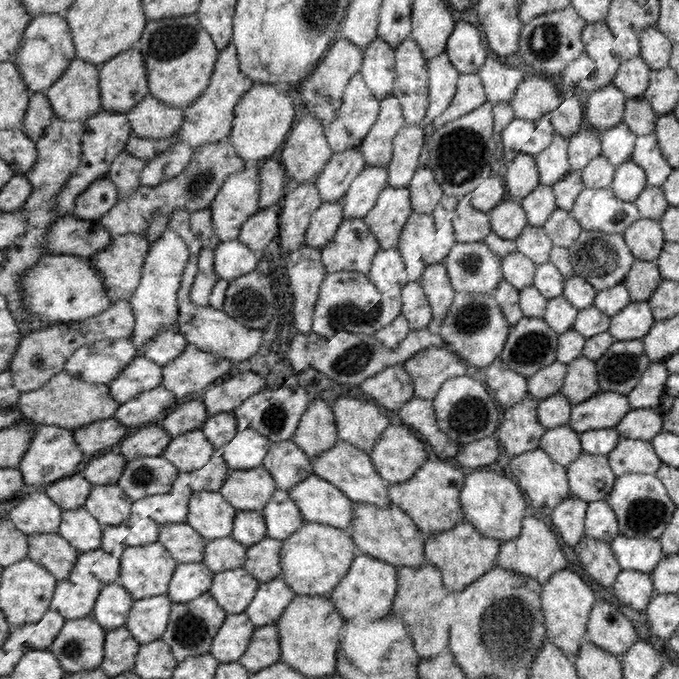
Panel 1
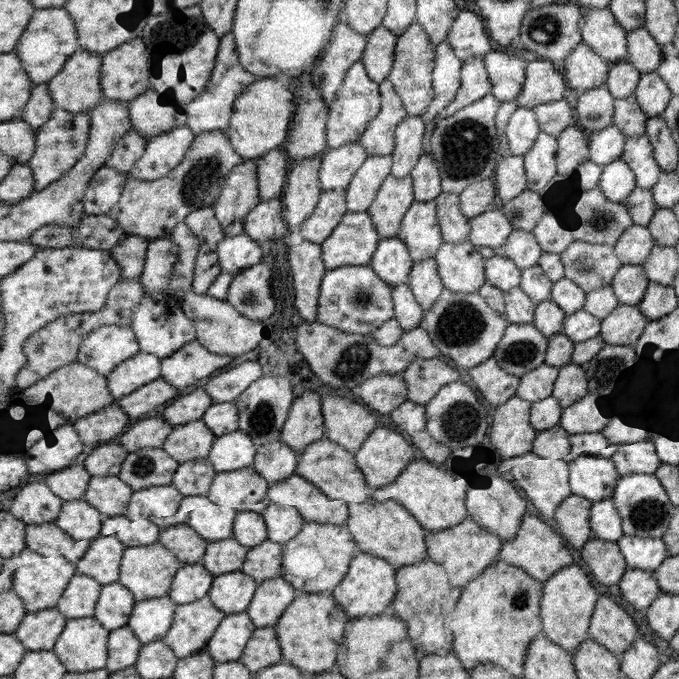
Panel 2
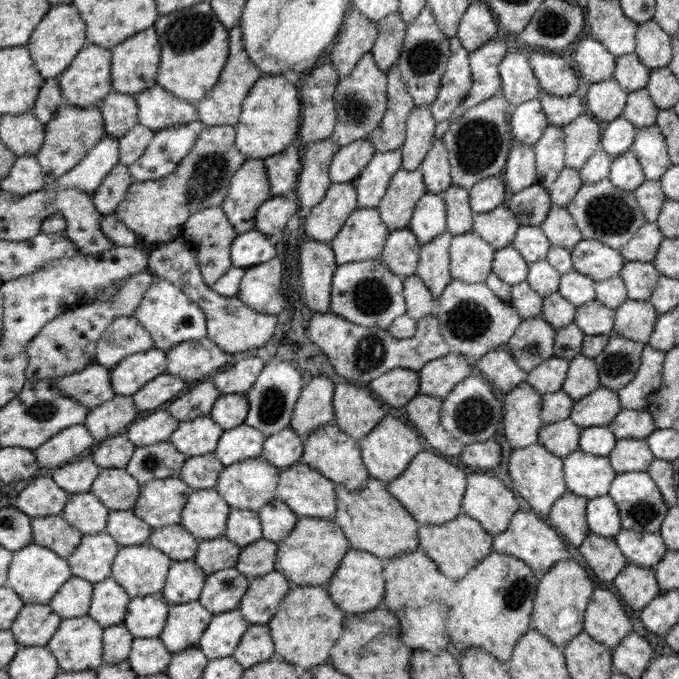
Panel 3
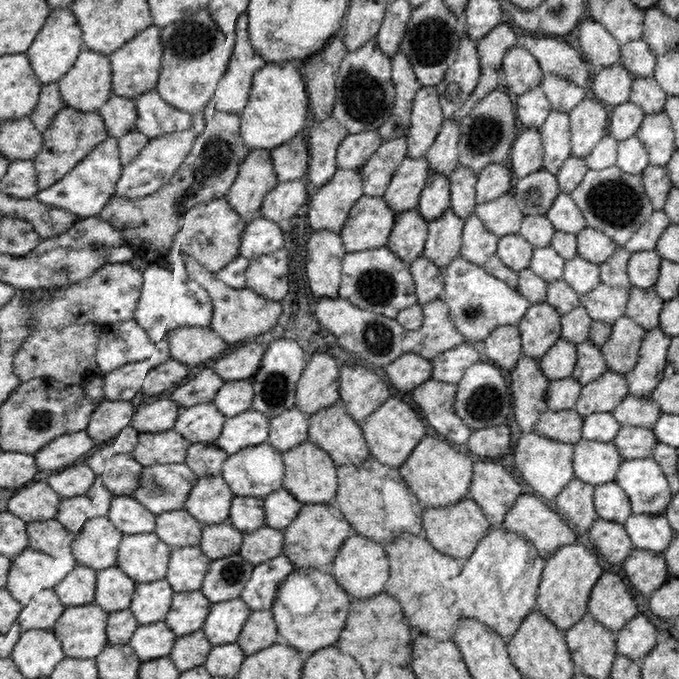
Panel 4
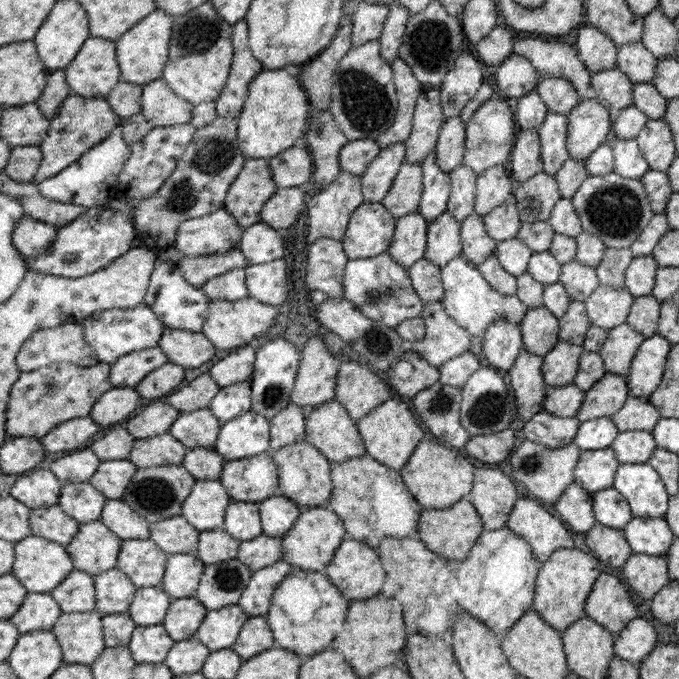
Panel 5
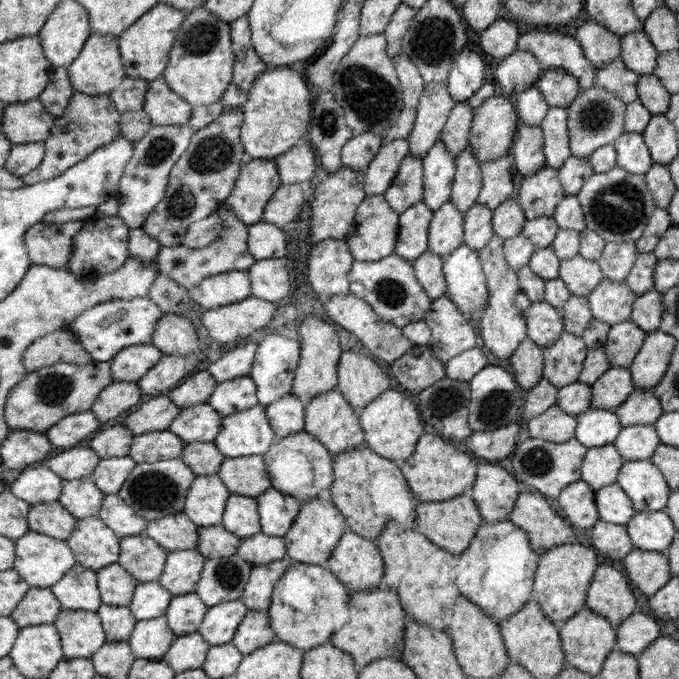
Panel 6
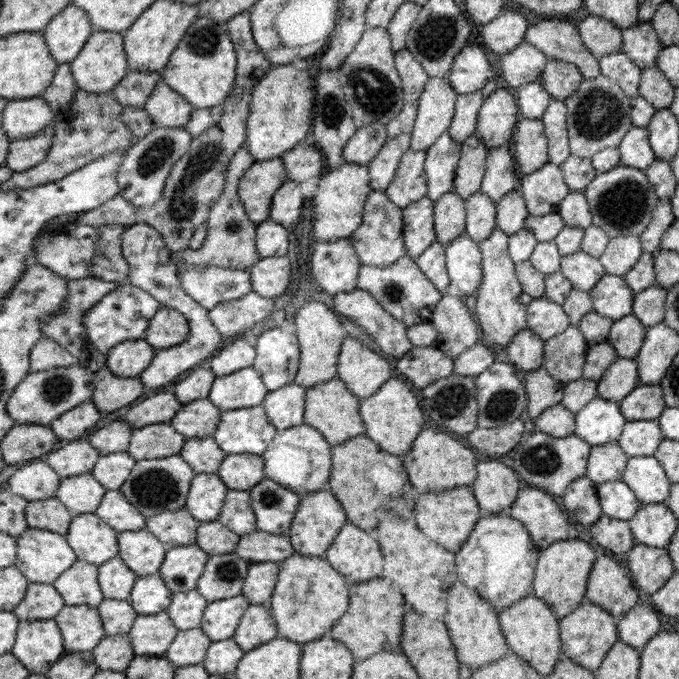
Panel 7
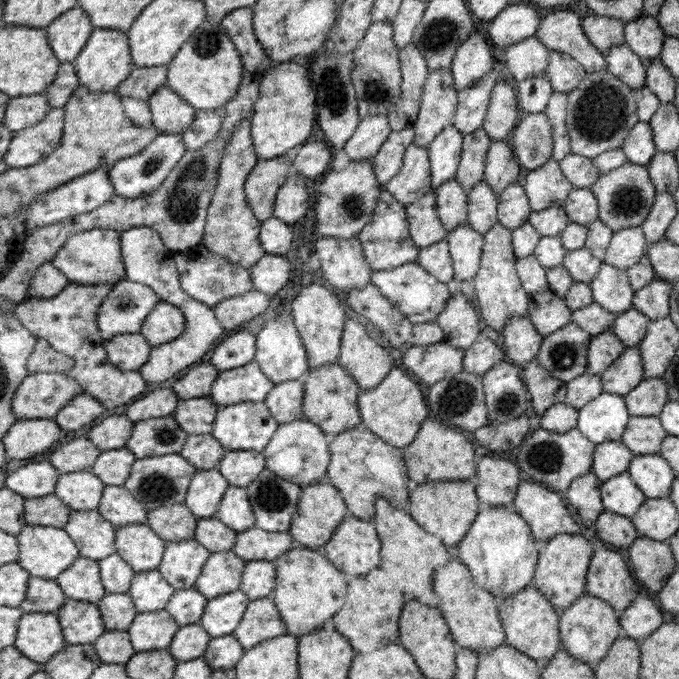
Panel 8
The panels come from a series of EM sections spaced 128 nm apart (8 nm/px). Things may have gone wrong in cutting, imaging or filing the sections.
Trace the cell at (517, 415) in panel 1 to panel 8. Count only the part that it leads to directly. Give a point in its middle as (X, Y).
(523, 342)

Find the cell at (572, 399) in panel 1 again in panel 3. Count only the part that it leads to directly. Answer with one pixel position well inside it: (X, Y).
(583, 378)

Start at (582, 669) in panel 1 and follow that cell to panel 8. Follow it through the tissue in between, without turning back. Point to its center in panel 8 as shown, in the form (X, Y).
(589, 627)

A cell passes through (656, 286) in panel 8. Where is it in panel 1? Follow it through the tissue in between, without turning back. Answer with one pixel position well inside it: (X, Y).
(632, 323)

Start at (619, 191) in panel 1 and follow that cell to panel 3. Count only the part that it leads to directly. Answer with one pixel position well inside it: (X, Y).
(625, 174)

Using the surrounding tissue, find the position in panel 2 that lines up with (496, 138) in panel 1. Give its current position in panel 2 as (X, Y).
(496, 133)

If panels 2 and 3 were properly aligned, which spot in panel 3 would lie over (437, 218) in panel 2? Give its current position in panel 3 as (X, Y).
(444, 216)

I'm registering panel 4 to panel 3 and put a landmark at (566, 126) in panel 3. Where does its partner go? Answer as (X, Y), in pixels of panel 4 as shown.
(570, 117)

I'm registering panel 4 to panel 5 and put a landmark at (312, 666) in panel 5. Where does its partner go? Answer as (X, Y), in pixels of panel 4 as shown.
(316, 657)

